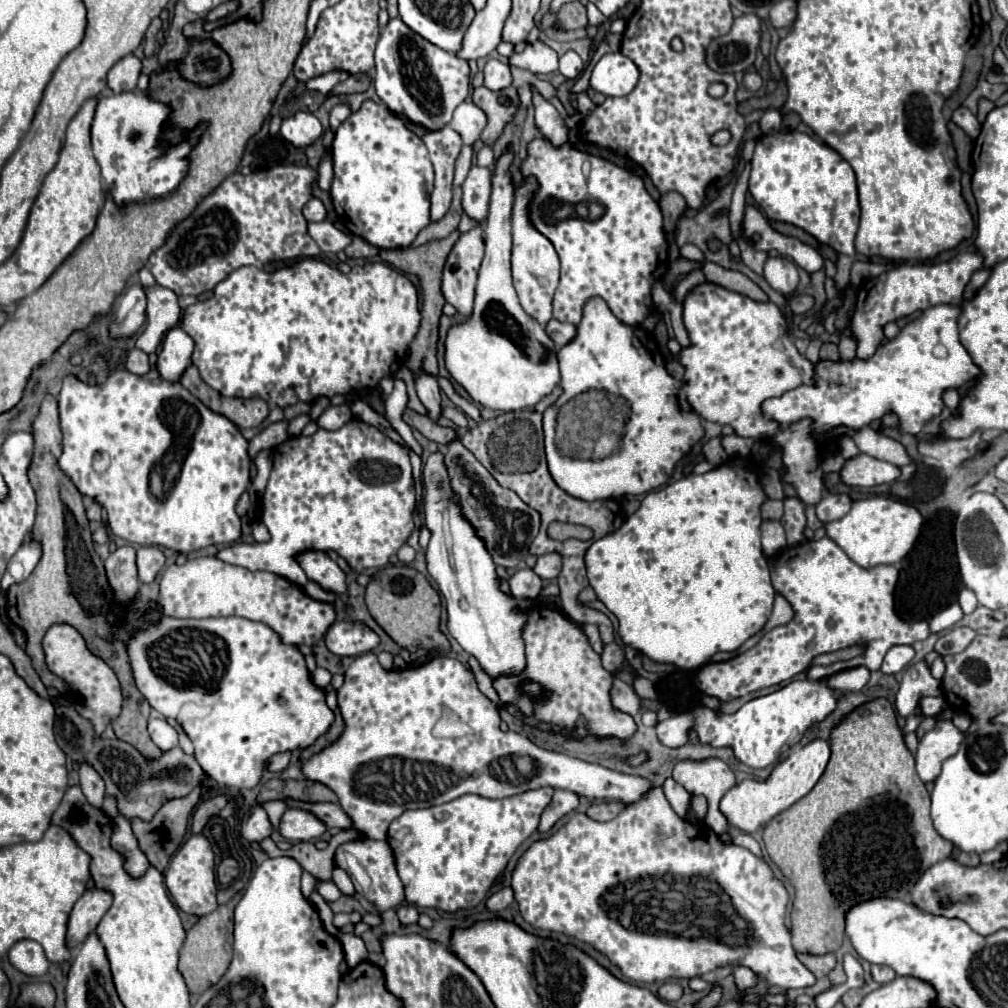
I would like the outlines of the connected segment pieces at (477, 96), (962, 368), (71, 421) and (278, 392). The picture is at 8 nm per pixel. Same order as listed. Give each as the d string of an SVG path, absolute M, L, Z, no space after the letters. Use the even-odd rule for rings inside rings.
M477 87L473 89L473 101L487 115L487 127L481 133L481 141L493 145L501 137L505 125L513 121L517 107L521 105L517 89L507 87L503 91L489 91L487 87Z
M937 305L923 311L917 321L905 325L895 339L885 341L867 361L819 361L815 365L815 385L801 385L777 399L767 399L763 403L765 417L779 421L781 427L809 417L815 423L815 431L823 431L835 425L861 429L873 419L881 419L883 413L895 411L901 419L899 431L919 435L923 423L941 413L941 393L947 387L957 389L979 375L979 369L959 343L957 317L957 307Z
M121 369L121 371L111 373L105 379L105 383L101 383L101 385L87 385L81 379L77 379L75 375L67 375L63 379L63 387L61 387L57 405L59 405L59 421L61 421L61 431L63 431L63 453L59 457L59 469L77 487L81 497L89 497L89 499L93 499L93 503L99 503L105 509L109 527L115 537L121 537L133 545L159 545L159 547L167 547L167 549L173 549L177 553L185 553L185 555L197 553L199 549L209 547L209 545L221 545L221 543L231 543L231 541L237 543L241 539L241 521L239 521L239 515L235 513L235 503L237 503L239 495L249 487L251 459L247 455L247 441L243 439L241 431L227 417L207 409L181 383L171 385L171 381L163 381L163 377L159 377L159 371L155 371L155 369L151 369L145 375L133 375L125 369ZM101 457L109 459L105 469L97 467L97 459L101 459Z
M307 257L273 273L251 265L231 271L215 285L213 297L183 311L179 325L195 341L191 361L207 385L223 397L259 397L285 409L299 401L313 403L319 397L375 389L383 377L393 377L401 369L419 321L417 289L395 269L383 263L363 263L345 275L321 259Z

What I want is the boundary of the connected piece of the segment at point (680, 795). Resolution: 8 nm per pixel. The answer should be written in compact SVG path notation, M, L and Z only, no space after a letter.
M665 779L663 793L679 817L691 823L703 823L701 817L691 817L691 813L687 813L687 801L691 801L691 795L681 785L677 785L673 779Z

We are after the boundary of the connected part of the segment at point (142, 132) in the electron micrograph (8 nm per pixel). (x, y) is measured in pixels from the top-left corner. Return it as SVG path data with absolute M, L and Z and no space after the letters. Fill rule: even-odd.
M141 91L99 97L91 125L91 145L93 155L101 167L105 185L109 187L115 203L125 205L131 201L151 201L155 197L169 195L185 177L187 155L191 153L205 125L199 125L193 133L189 133L183 143L163 149L159 133L167 115L167 105L151 101Z

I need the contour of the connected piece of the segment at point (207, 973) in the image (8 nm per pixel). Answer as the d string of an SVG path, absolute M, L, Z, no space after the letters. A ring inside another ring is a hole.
M239 895L233 897L231 901L227 901L225 905L219 905L213 913L201 917L187 931L187 939L179 951L179 973L183 975L185 985L189 987L189 991L193 995L199 995L205 989L209 989L211 985L215 985L215 981L219 981L219 977L223 977L223 973L227 971L227 967L231 963L231 953L233 953L231 913L233 913L237 901L239 901Z

